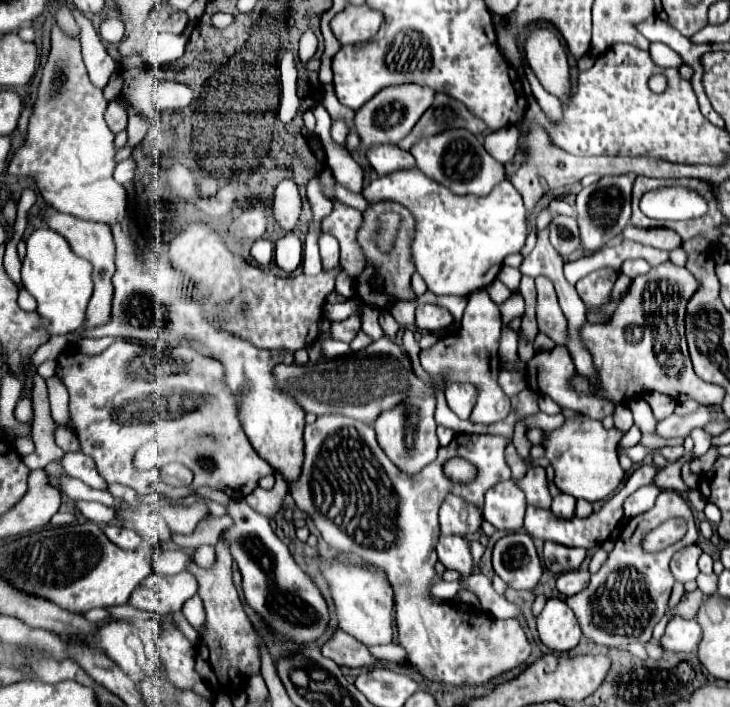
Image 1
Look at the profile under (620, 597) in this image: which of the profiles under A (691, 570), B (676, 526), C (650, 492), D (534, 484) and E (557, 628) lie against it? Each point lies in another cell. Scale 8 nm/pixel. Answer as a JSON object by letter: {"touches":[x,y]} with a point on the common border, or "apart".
{"A":{"touches":[673,554]},"B":{"touches":[656,527]},"C":{"touches":[647,510]},"D":"apart","E":{"touches":[576,618]}}

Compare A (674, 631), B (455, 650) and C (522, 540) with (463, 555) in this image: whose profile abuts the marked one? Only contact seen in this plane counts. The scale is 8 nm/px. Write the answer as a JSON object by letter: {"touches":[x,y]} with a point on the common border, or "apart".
{"A":"apart","B":{"touches":[435,548]},"C":"apart"}

